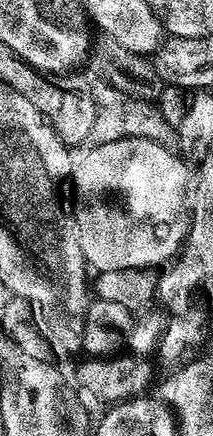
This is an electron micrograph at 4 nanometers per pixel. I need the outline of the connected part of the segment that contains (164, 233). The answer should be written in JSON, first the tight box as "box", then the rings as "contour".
{"box":[71,138,194,272],"contour":[[[147,138],[109,140],[105,144],[93,144],[90,149],[82,160],[74,163],[71,181],[79,205],[76,217],[81,226],[86,265],[97,272],[128,268],[153,270],[164,260],[172,261],[180,253],[193,225],[194,169],[189,169],[192,167],[172,147]]]}

